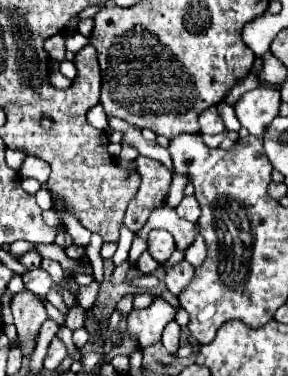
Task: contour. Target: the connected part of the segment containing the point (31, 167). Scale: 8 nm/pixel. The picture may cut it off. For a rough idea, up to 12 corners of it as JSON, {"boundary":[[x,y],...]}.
{"boundary":[[26,156],[18,174],[36,178],[40,184],[48,180],[50,166],[40,158]]}

